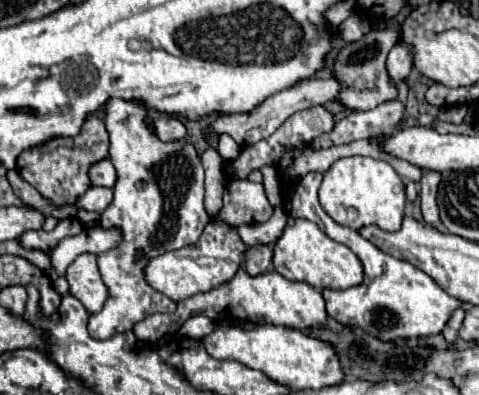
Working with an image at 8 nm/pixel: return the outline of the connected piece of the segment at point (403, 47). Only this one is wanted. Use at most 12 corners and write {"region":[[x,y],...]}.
{"region":[[399,41],[387,57],[393,83],[413,69],[413,47]]}

